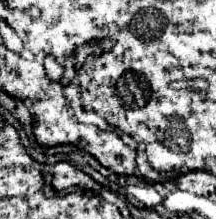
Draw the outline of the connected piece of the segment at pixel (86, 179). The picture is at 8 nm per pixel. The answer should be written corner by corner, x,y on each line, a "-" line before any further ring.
59,162
59,164
53,164
53,166
43,166
43,172
51,174
51,186
57,192
65,190
65,188
71,188
71,186
79,186
79,188
95,190
95,192
101,190
101,184
97,184
89,174
85,174
83,170
71,166
69,162

